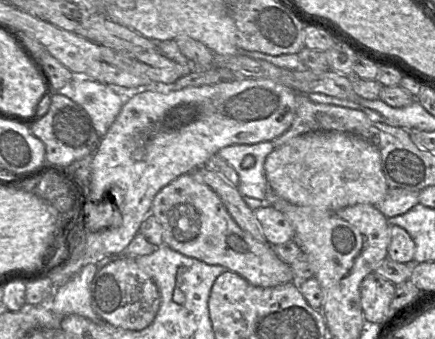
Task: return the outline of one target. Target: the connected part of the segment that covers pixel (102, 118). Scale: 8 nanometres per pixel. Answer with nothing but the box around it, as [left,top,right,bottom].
[70,76,125,139]

